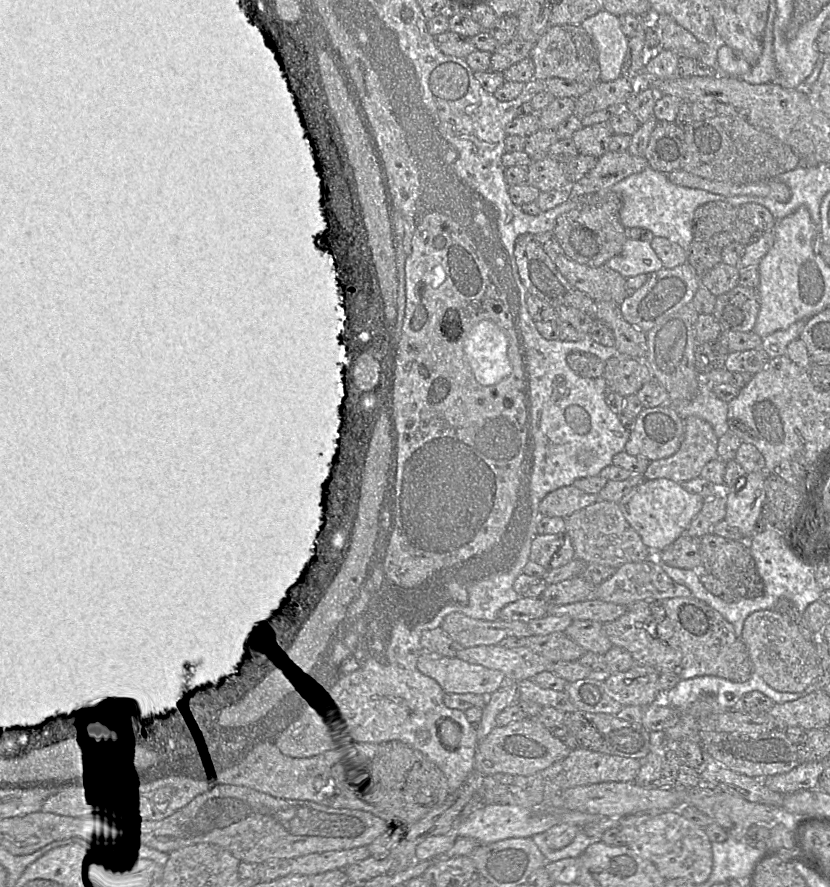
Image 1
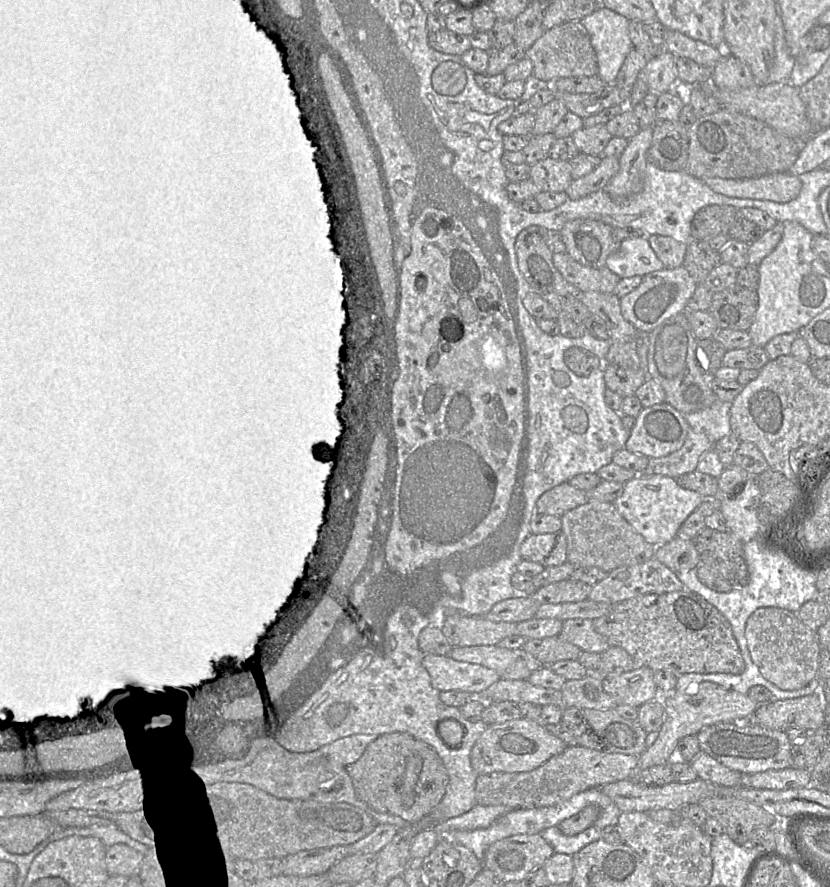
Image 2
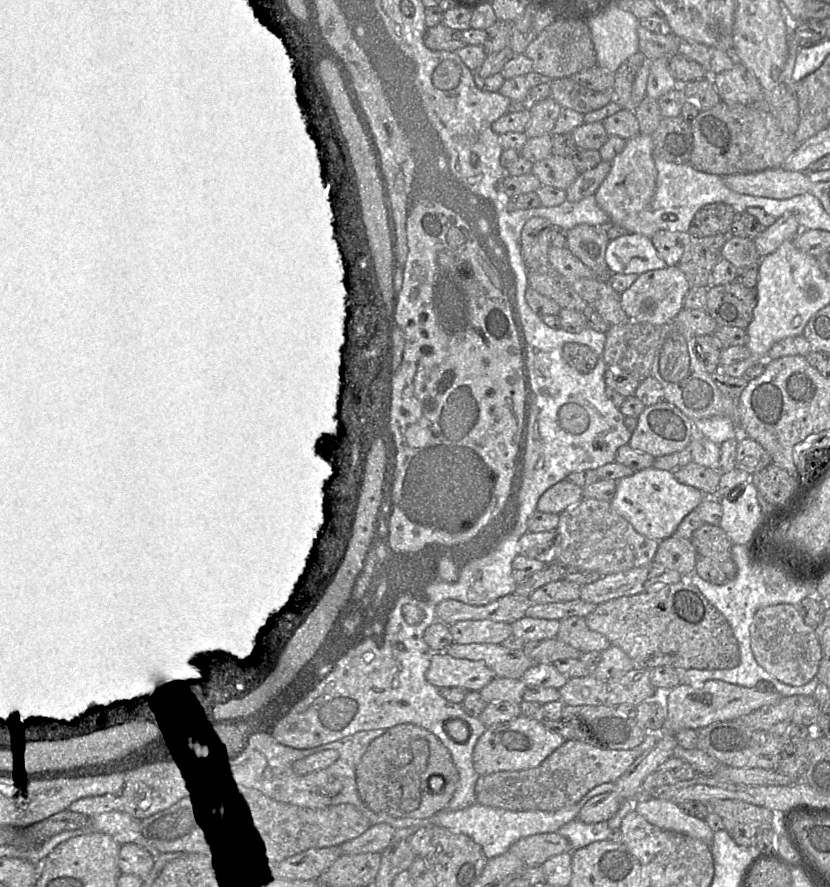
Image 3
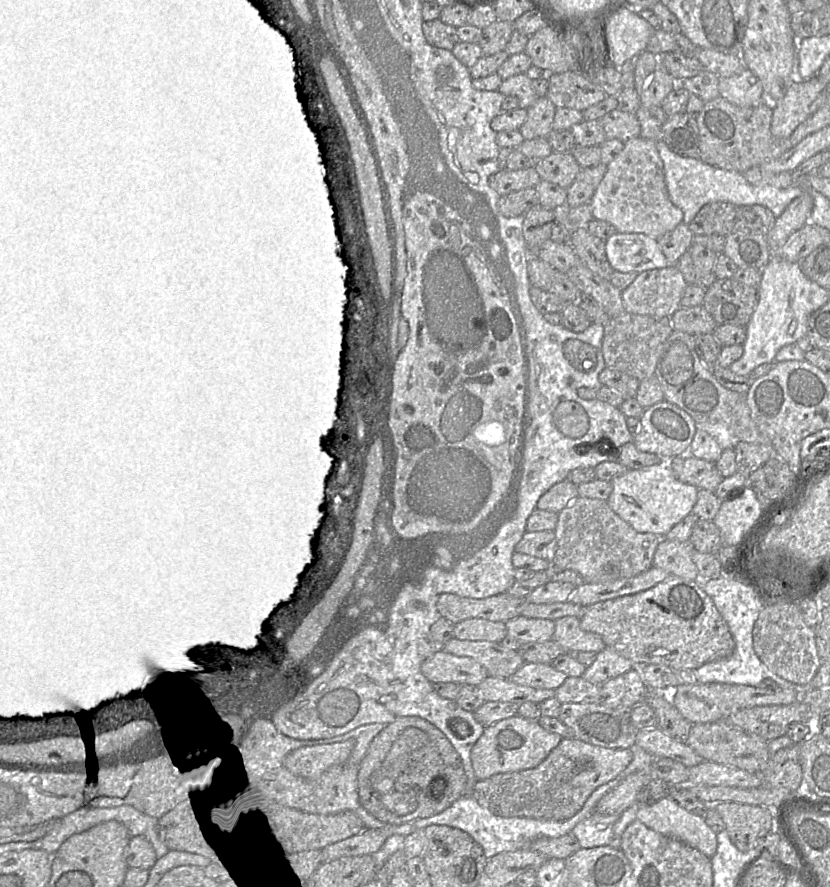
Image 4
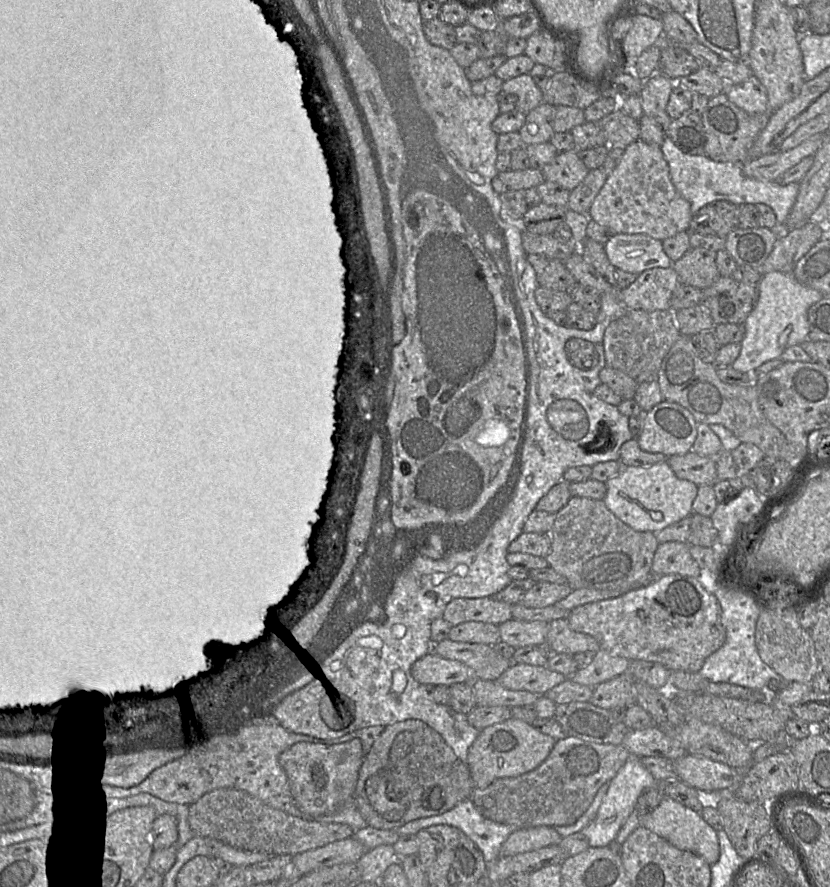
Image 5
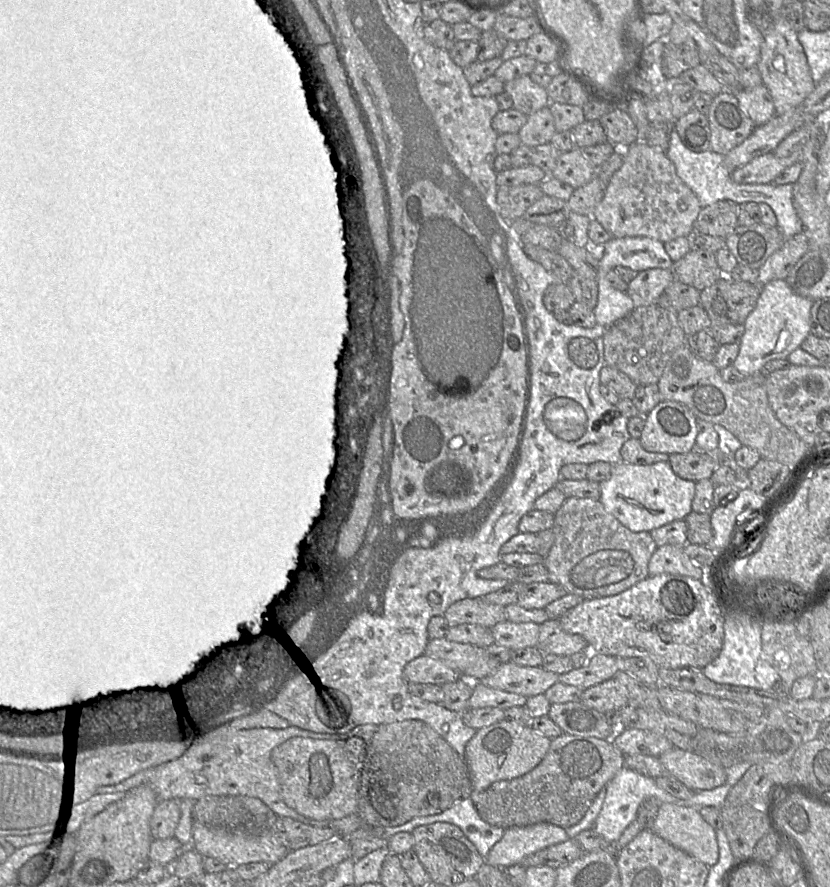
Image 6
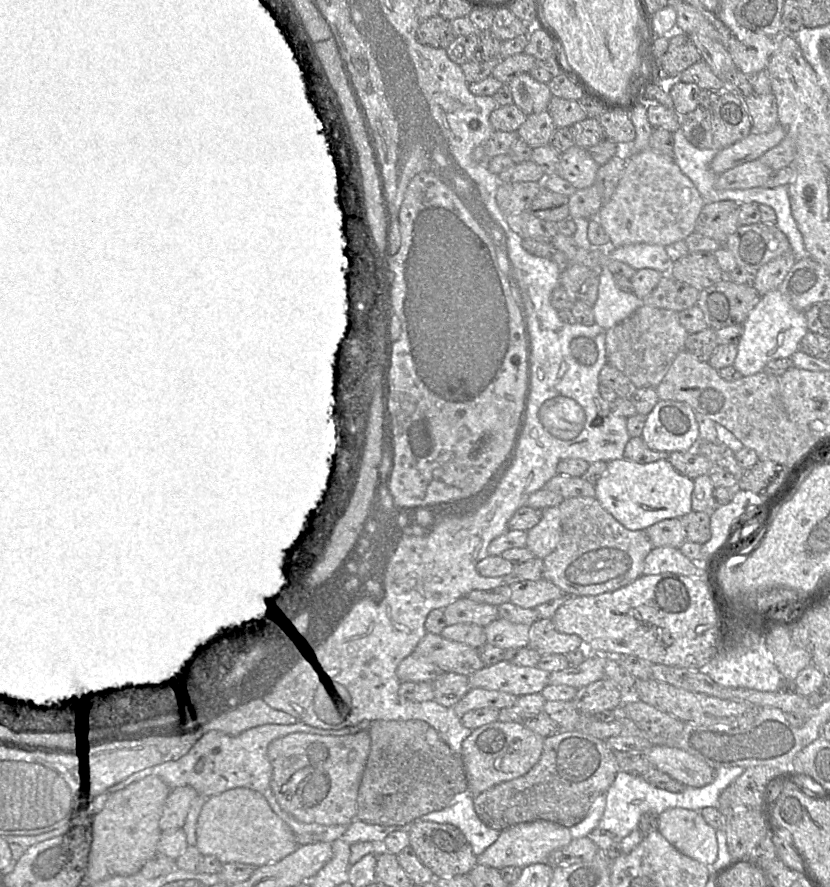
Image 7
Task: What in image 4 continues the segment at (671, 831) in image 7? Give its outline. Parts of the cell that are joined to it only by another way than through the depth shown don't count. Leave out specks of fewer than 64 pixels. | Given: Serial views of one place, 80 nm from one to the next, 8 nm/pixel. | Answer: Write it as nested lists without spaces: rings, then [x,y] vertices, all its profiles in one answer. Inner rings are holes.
[[[670,795],[651,805],[639,805],[637,819],[650,829],[682,841],[710,858],[716,853],[717,834],[707,825],[704,817],[687,811]]]

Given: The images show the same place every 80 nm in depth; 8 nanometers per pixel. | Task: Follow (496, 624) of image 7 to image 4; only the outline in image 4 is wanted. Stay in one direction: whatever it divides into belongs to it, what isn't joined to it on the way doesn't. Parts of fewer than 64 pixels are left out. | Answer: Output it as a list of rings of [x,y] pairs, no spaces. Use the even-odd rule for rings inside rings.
[[[519,615],[505,622],[507,635],[515,638],[521,644],[545,642],[552,640],[555,631],[555,621],[532,619]]]

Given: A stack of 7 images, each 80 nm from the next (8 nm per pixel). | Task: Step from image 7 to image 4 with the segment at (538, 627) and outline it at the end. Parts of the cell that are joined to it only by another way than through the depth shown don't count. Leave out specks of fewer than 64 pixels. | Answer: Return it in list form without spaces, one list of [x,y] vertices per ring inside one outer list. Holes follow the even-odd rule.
[[[563,617],[556,620],[552,640],[567,653],[599,653],[606,647],[598,634],[581,629],[579,617]]]

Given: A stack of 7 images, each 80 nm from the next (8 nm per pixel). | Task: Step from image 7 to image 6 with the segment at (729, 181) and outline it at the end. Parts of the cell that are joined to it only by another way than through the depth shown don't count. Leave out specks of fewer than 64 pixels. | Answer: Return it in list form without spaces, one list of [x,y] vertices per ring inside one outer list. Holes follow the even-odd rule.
[[[802,150],[788,157],[777,157],[773,152],[754,158],[732,171],[731,178],[738,184],[769,184],[789,166],[801,162]]]

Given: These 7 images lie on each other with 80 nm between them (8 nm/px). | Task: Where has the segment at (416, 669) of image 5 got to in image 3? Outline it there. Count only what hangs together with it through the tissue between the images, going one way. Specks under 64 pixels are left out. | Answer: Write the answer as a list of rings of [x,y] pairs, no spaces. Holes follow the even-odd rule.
[[[434,652],[426,672],[427,681],[436,688],[462,687],[477,692],[495,677],[485,663],[454,658],[446,652]]]

